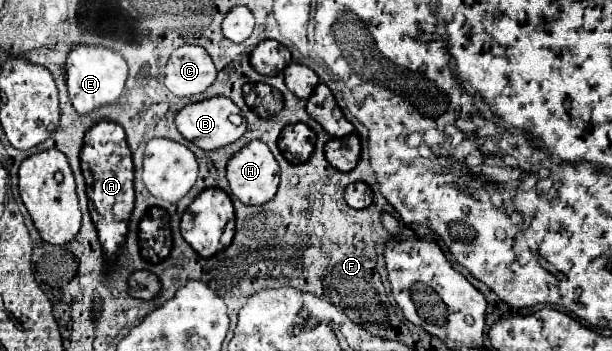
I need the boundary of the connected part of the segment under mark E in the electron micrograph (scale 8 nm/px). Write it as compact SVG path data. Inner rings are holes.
M75 46L67 56L67 88L73 108L79 114L91 114L99 106L109 106L119 102L125 80L127 80L127 64L121 54L107 50L103 46Z

